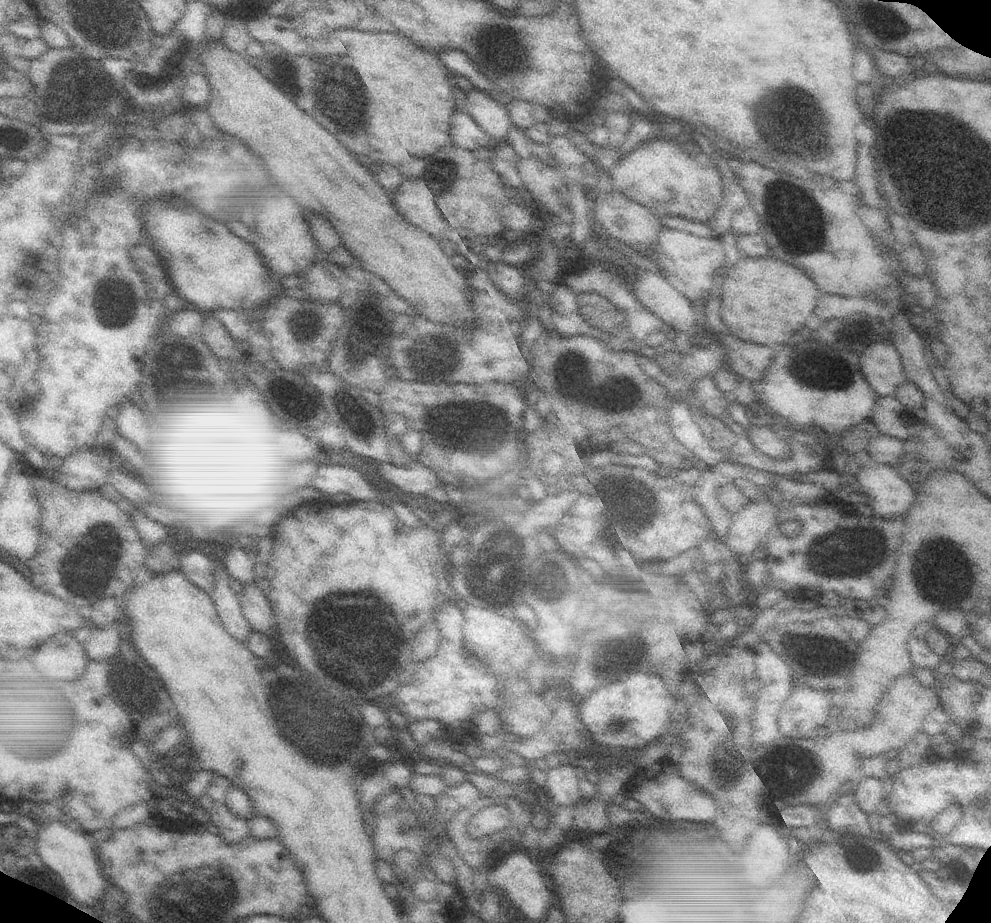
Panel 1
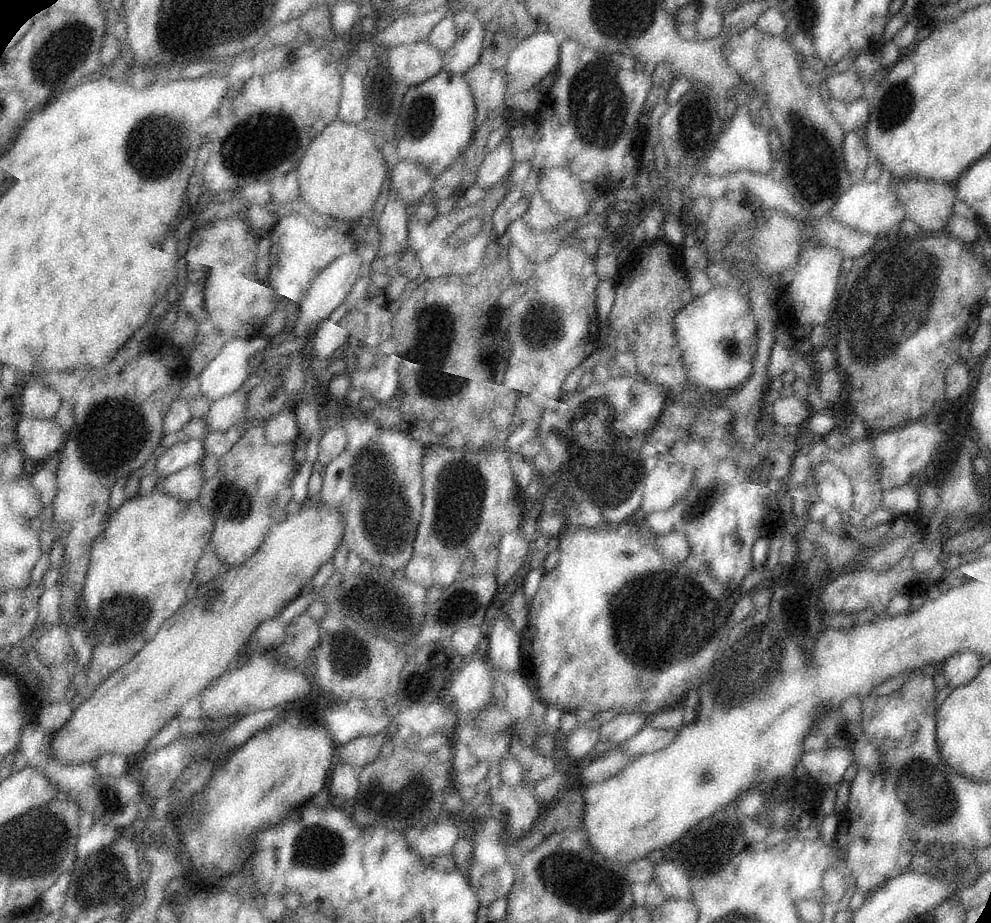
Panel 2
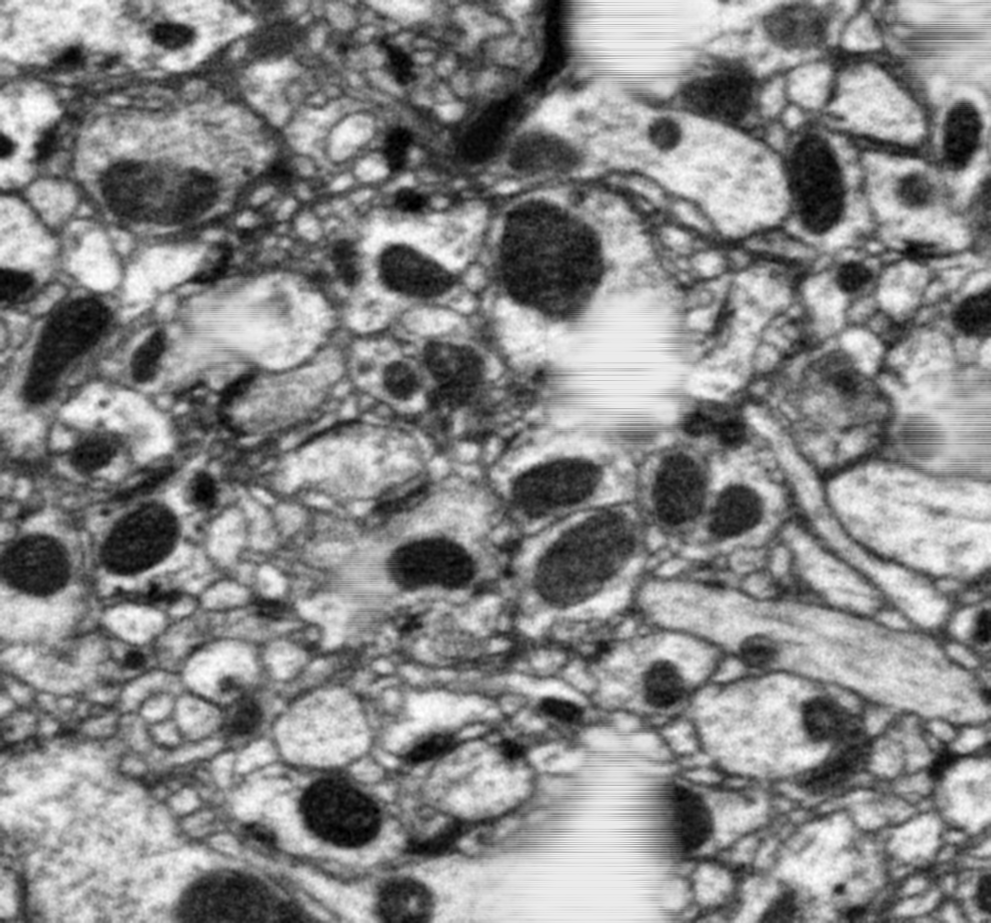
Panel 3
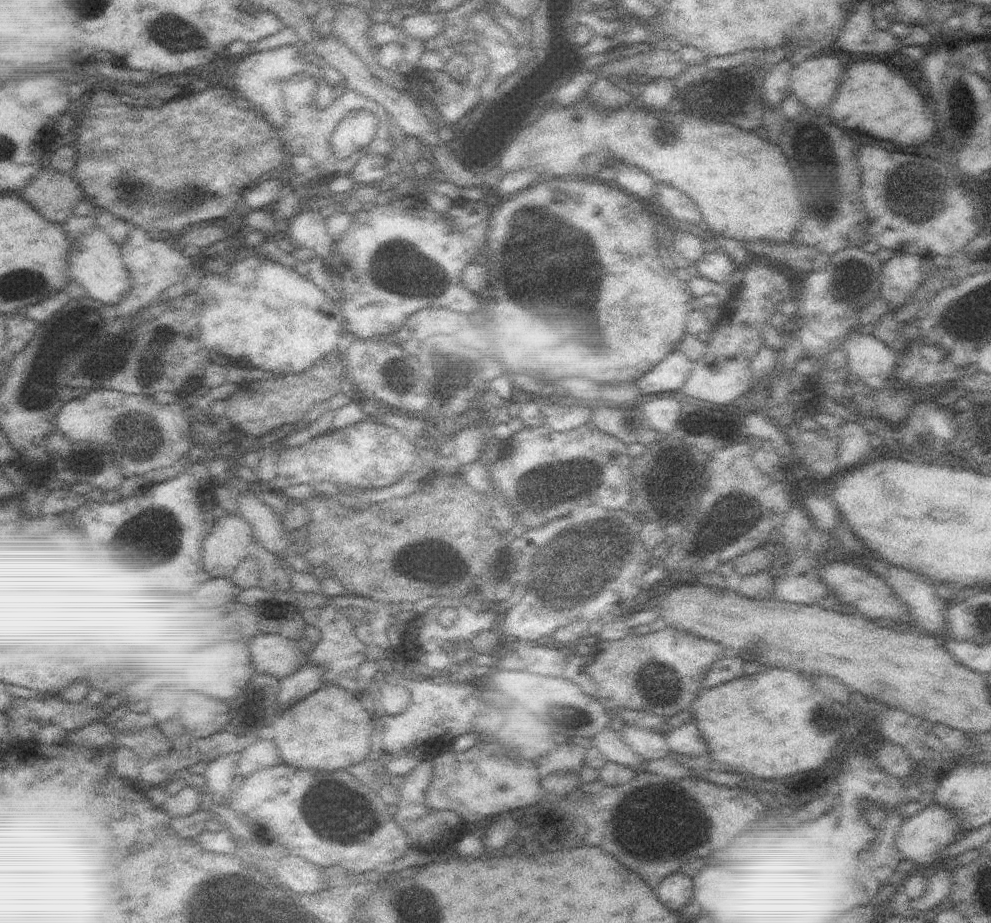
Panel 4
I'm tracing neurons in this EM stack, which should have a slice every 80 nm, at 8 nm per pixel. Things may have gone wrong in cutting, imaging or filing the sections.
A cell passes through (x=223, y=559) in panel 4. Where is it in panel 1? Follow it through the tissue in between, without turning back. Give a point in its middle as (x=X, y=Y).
(x=748, y=529)

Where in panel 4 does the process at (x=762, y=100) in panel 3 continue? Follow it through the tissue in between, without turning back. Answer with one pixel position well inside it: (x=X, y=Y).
(x=776, y=90)

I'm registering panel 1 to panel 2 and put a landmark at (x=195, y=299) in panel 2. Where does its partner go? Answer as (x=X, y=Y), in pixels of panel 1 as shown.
(x=645, y=130)

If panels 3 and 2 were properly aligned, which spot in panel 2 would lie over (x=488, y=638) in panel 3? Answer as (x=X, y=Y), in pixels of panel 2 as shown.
(x=360, y=371)

